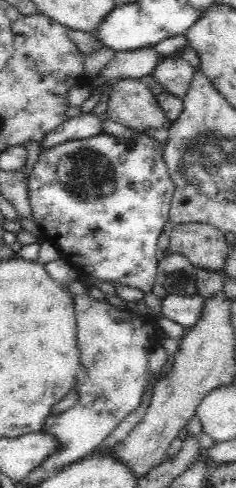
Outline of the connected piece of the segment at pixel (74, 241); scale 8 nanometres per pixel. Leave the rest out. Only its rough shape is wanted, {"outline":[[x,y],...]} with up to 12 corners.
{"outline":[[161,141],[42,150],[33,222],[74,269],[152,292]]}

